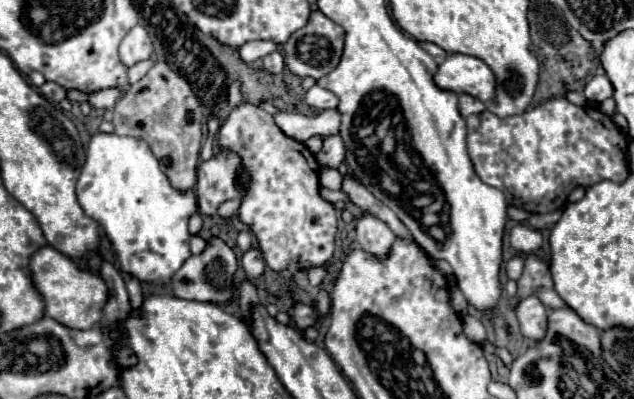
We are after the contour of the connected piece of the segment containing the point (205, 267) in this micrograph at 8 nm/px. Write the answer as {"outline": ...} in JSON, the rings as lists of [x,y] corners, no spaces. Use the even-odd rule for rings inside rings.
{"outline":[[[212,239],[206,247],[204,253],[200,255],[192,255],[172,277],[172,287],[174,287],[174,295],[180,299],[188,299],[188,301],[210,301],[210,303],[226,303],[232,299],[234,295],[234,283],[232,283],[232,275],[238,267],[238,259],[236,253],[222,243],[220,239]]]}

